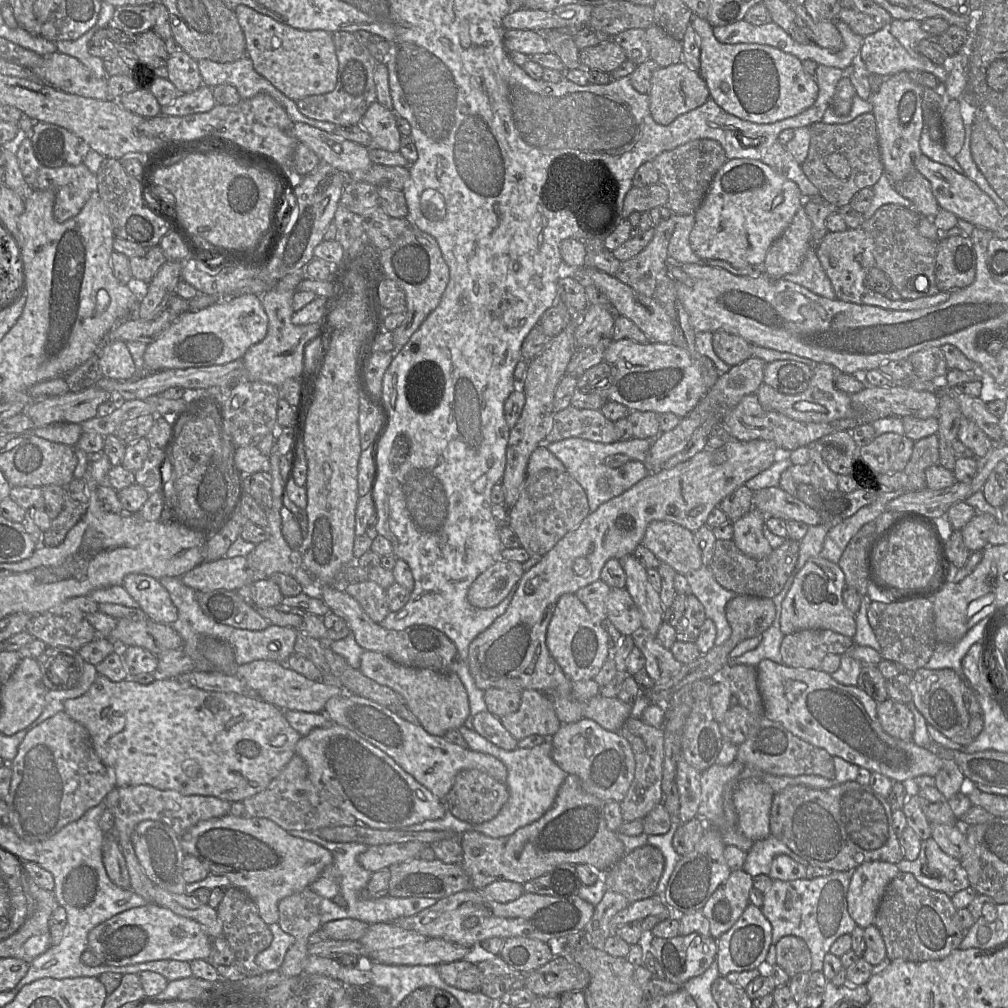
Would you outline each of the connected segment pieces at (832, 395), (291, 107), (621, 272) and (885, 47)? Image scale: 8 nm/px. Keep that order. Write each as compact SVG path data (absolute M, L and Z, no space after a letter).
M818 363L809 387L800 394L784 394L763 383L755 394L765 410L776 411L794 420L804 423L827 423L852 416L850 395L835 387L835 378L839 372L830 364Z
M246 54L236 62L218 63L206 59L198 60L198 67L201 77L203 79L203 85L205 86L213 88L218 85L232 85L237 89L238 94L242 100L250 99L258 94L267 94L273 97L279 104L281 104L285 108L287 114L293 120L293 122L305 123L328 133L333 133L334 130L337 128L337 125L335 125L334 123L318 121L304 116L299 111L296 101L286 97L266 78L255 71L251 58Z
M676 214L654 226L649 244L633 258L622 261L615 277L636 292L653 297L658 279L667 269L668 244L676 226Z
M884 26L864 37L858 56L858 63L870 72L890 76L899 72L928 72L944 83L948 76L948 66L935 64L926 56L911 56L893 36L889 26Z

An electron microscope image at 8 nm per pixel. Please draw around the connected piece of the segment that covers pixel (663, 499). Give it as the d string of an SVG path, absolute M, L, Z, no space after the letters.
M730 439L716 450L707 448L671 469L650 473L621 495L601 504L576 528L566 533L548 553L542 556L539 563L523 574L506 612L470 643L468 667L476 686L483 691L489 688L508 691L526 689L552 691L554 694L569 698L571 679L556 663L546 644L547 627L559 598L564 594L576 594L580 588L599 580L601 570L609 559L621 559L633 554L637 546L642 543L646 528L652 521L674 522L695 532L706 524L709 514L719 506L723 498L768 469L778 459L779 454L779 447L772 441Z

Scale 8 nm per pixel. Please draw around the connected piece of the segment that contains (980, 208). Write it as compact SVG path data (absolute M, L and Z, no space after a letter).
M924 154L915 160L915 167L930 182L940 209L954 213L958 219L965 220L974 227L984 228L990 232L996 230L1003 216L994 201L975 182L947 165L932 161Z

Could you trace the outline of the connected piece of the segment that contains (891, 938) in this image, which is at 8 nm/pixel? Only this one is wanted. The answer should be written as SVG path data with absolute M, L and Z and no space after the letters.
M902 871L887 886L873 925L883 937L887 961L944 959L953 951L960 950L959 945L967 932L959 927L957 909L950 896L922 885L911 873Z

